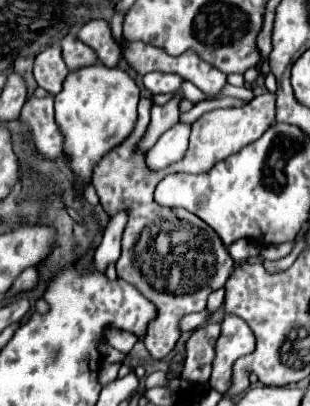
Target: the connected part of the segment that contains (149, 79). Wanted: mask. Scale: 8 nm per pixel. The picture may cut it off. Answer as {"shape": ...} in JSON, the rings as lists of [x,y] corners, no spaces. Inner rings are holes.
{"shape":[[[149,72],[143,76],[143,84],[151,94],[169,94],[177,92],[183,78],[177,78],[177,74],[161,74],[161,72]]]}

